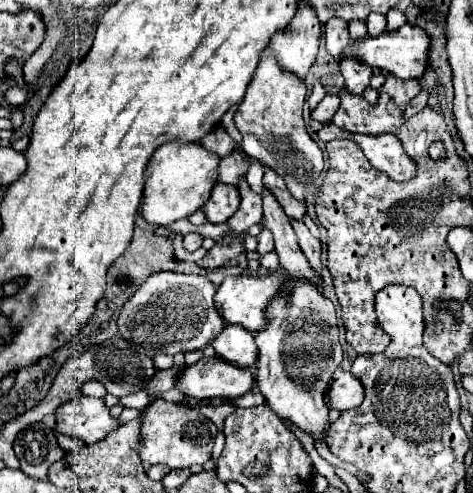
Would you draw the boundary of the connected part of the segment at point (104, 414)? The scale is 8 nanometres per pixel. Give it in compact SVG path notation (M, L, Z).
M80 397L70 403L62 403L56 409L58 431L82 439L92 445L104 439L108 433L118 429L118 419L114 419L102 399Z

